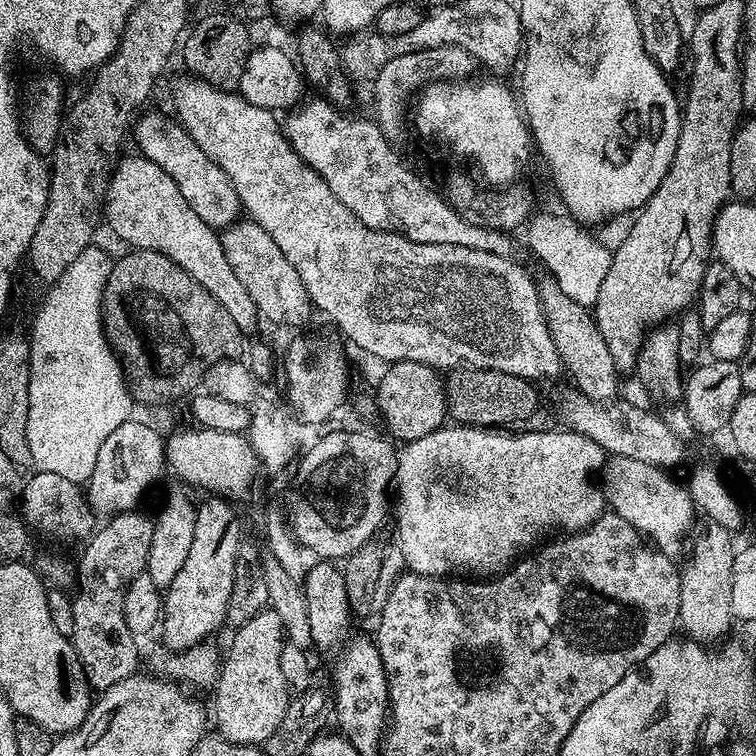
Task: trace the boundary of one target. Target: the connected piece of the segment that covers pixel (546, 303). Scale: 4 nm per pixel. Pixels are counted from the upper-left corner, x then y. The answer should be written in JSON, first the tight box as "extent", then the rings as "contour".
{"extent":[538,279,618,402],"contour":[[[541,279],[538,284],[540,305],[550,330],[550,338],[554,338],[554,346],[560,355],[563,371],[572,375],[575,389],[584,396],[605,402],[613,399],[617,395],[618,369],[614,358],[610,358],[610,346],[606,346],[606,338],[602,338],[598,330],[595,315],[587,307],[567,297],[554,279],[545,279]]]}

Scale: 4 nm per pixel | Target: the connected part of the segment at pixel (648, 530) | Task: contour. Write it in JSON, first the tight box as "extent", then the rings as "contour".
{"extent":[600,456,698,558],"contour":[[[612,456],[601,469],[600,489],[611,511],[620,518],[625,518],[626,522],[630,522],[648,537],[660,552],[676,558],[683,546],[685,549],[686,531],[693,526],[698,510],[687,487],[669,476],[671,475],[665,469],[652,463],[625,456]]]}

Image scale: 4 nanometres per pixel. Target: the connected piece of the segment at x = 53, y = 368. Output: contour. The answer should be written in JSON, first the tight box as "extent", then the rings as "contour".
{"extent":[26,246,134,485],"contour":[[[89,246],[86,250],[82,250],[82,254],[78,254],[78,258],[74,258],[74,262],[70,262],[66,266],[66,270],[60,275],[47,289],[48,292],[44,296],[44,301],[36,308],[36,317],[32,320],[32,332],[30,331],[30,339],[32,341],[32,365],[30,366],[30,414],[26,422],[26,438],[30,442],[30,454],[32,455],[33,465],[39,471],[49,471],[53,474],[62,474],[65,478],[70,478],[71,482],[83,485],[91,480],[94,474],[94,462],[98,462],[98,450],[102,446],[102,442],[106,442],[106,438],[116,429],[123,420],[129,419],[131,408],[134,408],[132,394],[128,390],[128,381],[124,379],[124,368],[118,359],[113,347],[108,342],[107,336],[104,335],[104,319],[100,313],[100,299],[104,293],[106,286],[106,278],[110,274],[113,261],[108,260],[108,256],[102,249],[97,246]]]}

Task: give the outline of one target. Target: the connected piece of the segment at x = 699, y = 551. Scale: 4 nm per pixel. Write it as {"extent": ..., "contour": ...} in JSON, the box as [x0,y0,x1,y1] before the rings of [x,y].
{"extent":[678,523,734,646],"contour":[[[709,523],[708,529],[697,538],[691,541],[692,557],[685,564],[682,564],[680,573],[680,618],[678,621],[681,629],[685,628],[689,632],[691,639],[695,643],[705,646],[711,645],[711,640],[720,642],[725,639],[724,636],[728,632],[728,627],[734,624],[734,617],[731,610],[731,564],[734,555],[734,547],[732,548],[733,533],[724,529],[718,524]]]}

